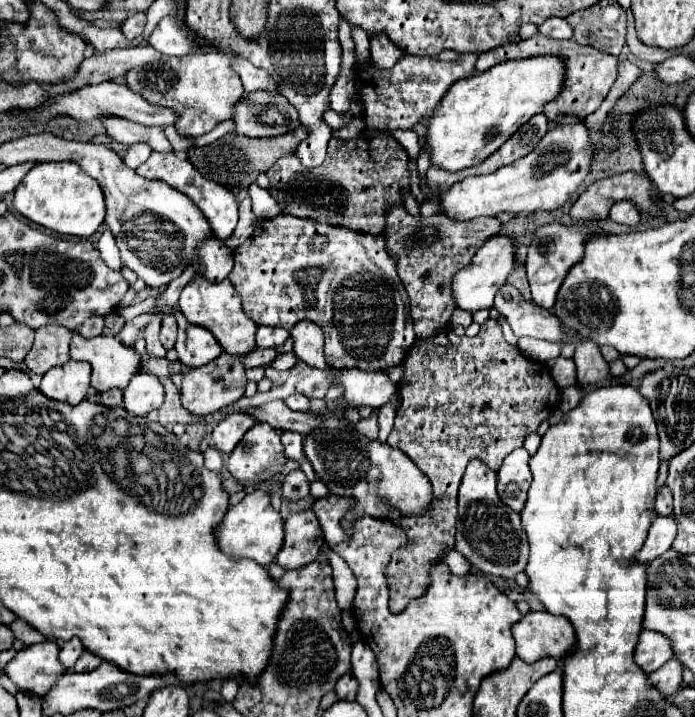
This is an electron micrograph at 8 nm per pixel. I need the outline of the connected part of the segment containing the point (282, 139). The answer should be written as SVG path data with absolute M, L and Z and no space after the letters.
M304 125L296 127L292 133L284 133L280 137L268 137L268 139L258 139L258 137L240 137L236 133L228 133L226 137L206 145L206 147L192 147L188 151L190 163L210 181L216 181L228 189L246 189L250 187L260 173L266 173L274 161L278 161L282 155L294 153L296 147L308 137L308 129Z

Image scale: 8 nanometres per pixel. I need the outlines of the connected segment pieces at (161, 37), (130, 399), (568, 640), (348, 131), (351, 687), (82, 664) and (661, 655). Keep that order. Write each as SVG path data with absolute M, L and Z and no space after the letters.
M164 17L158 23L158 27L150 35L150 45L156 51L174 57L184 57L198 51L196 35L186 29L186 23L174 21L172 17Z
M138 373L124 389L124 409L132 415L148 415L164 401L164 387L156 375Z
M532 611L512 627L516 655L526 663L536 663L542 657L562 661L576 647L574 627L566 617L556 617L546 611Z
M365 120L352 121L347 126L332 131L332 137L340 140L350 140L366 129Z
M346 673L346 675L340 677L340 681L336 683L336 689L334 689L334 691L338 693L340 699L344 699L344 701L354 701L354 699L356 699L356 693L358 693L358 681L356 681L356 677L354 677L352 673Z
M84 651L84 653L80 655L80 661L76 661L76 665L74 665L74 671L76 671L76 673L86 673L86 671L96 669L100 663L102 663L102 659L100 659L98 655L94 655L94 653L90 653L90 651Z
M642 631L636 643L636 653L634 653L634 661L646 671L652 673L658 667L662 667L668 659L672 659L672 645L668 645L670 641L656 633L656 631Z

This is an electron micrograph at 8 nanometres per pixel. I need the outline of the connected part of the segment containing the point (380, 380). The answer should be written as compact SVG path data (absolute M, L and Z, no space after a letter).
M332 369L332 373L334 373L334 385L340 383L340 385L346 387L344 399L346 399L348 405L354 405L354 407L368 405L368 407L372 407L372 409L378 409L378 407L382 407L382 405L390 399L390 395L394 395L394 391L396 391L396 389L386 387L386 373L368 373L368 371L362 371L362 369L346 369L346 371L340 373L340 375Z

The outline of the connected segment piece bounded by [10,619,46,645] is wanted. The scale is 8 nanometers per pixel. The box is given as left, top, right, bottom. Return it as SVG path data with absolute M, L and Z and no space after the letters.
M14 619L14 621L12 621L12 625L10 625L10 629L12 629L14 637L16 637L18 641L22 641L24 645L42 643L42 641L46 639L40 631L36 631L34 627L30 627L30 625L28 625L26 621L22 621L22 619Z

